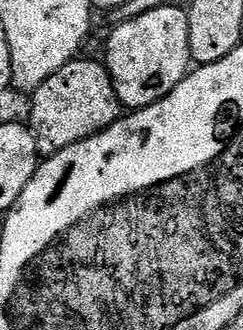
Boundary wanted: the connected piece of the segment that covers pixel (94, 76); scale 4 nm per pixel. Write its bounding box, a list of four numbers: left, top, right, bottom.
[26,59,122,159]

